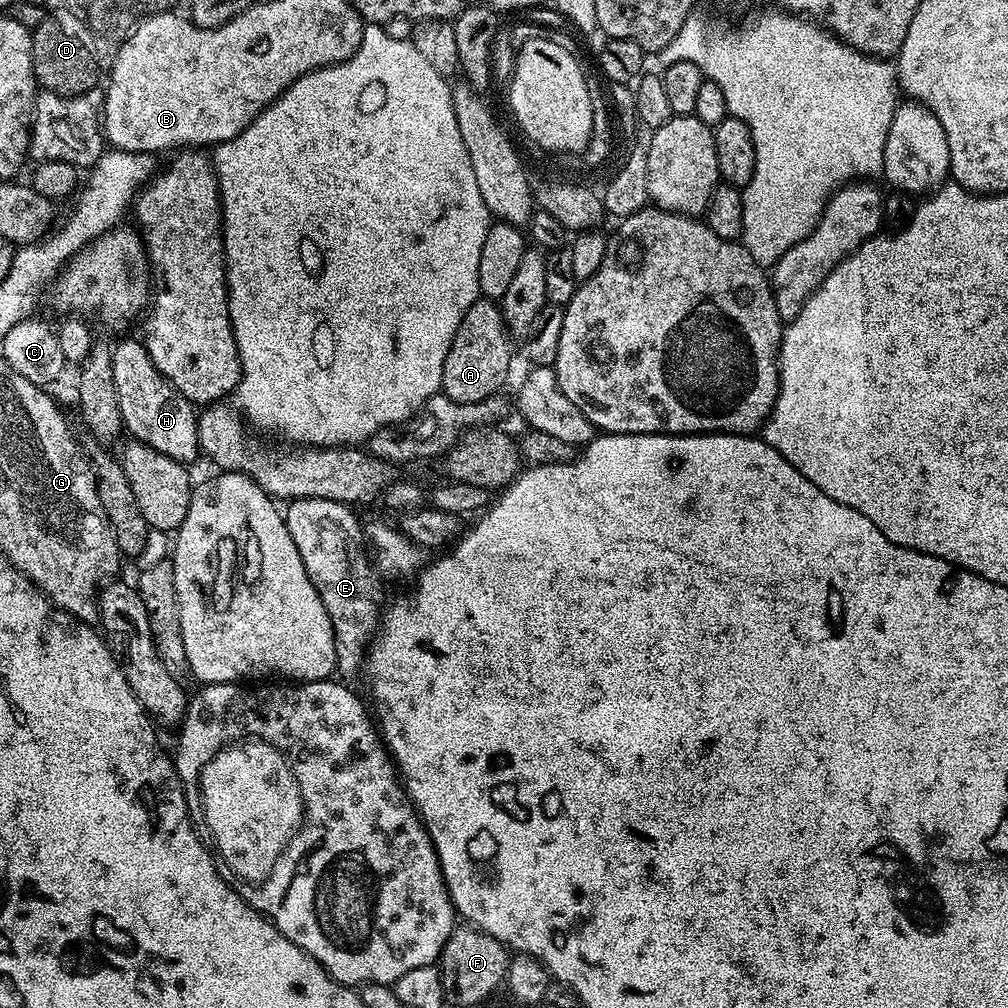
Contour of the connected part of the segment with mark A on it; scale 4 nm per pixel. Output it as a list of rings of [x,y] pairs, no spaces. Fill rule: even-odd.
[[[481,298],[466,310],[454,342],[446,354],[446,366],[442,366],[440,392],[459,404],[483,404],[504,384],[512,368],[512,344],[510,333],[504,326],[504,316],[495,300]]]

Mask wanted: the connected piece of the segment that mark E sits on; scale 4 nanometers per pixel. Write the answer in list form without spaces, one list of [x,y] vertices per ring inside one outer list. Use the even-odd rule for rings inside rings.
[[[322,498],[293,500],[283,509],[290,538],[294,538],[298,554],[302,554],[302,566],[306,566],[310,582],[314,582],[314,590],[318,590],[326,614],[330,614],[336,643],[336,666],[341,673],[361,671],[382,608],[382,580],[366,551],[361,521],[356,521],[352,512],[355,511],[349,505]]]

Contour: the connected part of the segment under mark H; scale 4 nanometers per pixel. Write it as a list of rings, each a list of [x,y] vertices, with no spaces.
[[[143,339],[124,340],[112,348],[114,358],[114,390],[118,390],[118,406],[122,410],[127,435],[146,446],[166,454],[185,466],[201,455],[198,442],[197,409],[161,374],[150,358]]]

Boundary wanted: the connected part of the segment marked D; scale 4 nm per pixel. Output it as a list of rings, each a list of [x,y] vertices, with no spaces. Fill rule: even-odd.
[[[60,8],[57,12],[49,11],[44,21],[31,29],[32,34],[32,69],[36,83],[43,91],[57,92],[60,96],[80,96],[91,88],[97,87],[96,79],[100,76],[101,61],[90,46],[90,34],[86,34],[84,21],[75,11]]]

